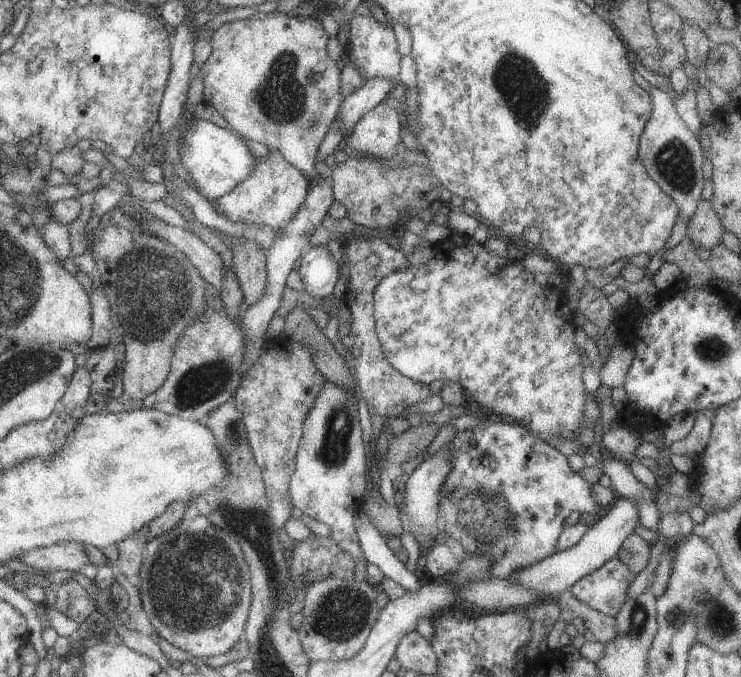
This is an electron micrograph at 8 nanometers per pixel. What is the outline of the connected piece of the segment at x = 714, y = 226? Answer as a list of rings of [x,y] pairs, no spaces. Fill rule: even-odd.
[[[701,200],[687,226],[687,234],[692,242],[712,249],[715,244],[720,244],[724,232],[725,228],[711,201]]]

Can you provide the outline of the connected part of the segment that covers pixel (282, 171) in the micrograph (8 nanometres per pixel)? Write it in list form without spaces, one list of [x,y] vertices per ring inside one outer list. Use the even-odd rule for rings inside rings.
[[[269,149],[265,157],[256,157],[250,174],[243,178],[228,194],[212,202],[218,214],[230,222],[263,223],[274,229],[282,229],[289,223],[304,200],[309,189],[309,177],[299,168],[290,164],[279,150]]]

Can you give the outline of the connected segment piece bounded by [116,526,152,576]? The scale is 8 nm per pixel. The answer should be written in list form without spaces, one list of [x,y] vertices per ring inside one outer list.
[[[144,526],[132,536],[117,543],[119,549],[118,570],[128,576],[138,574],[143,563],[143,554],[147,542],[152,538],[148,526]]]

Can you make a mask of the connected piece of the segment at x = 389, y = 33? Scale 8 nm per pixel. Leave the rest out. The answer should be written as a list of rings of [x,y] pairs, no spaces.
[[[354,14],[349,23],[350,38],[348,47],[351,47],[356,60],[352,64],[359,69],[360,74],[366,80],[374,77],[398,80],[401,71],[401,55],[398,53],[398,42],[396,41],[394,29],[392,29],[392,22],[389,20],[384,24],[371,15]]]

